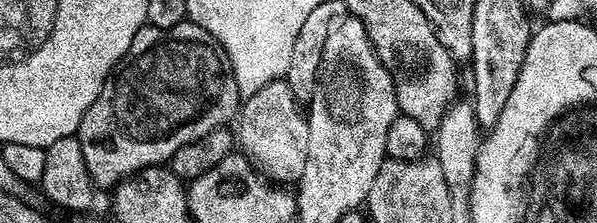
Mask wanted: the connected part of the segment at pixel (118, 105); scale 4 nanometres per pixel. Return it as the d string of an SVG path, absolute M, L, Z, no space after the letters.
M190 21L169 29L144 25L137 37L133 37L133 45L129 45L123 60L116 65L113 78L105 81L97 101L93 101L85 117L81 117L77 138L81 153L85 153L91 182L96 188L111 189L139 174L145 167L166 164L181 145L189 145L189 141L197 141L197 137L205 137L205 133L230 124L240 106L241 96L231 63L208 31Z

